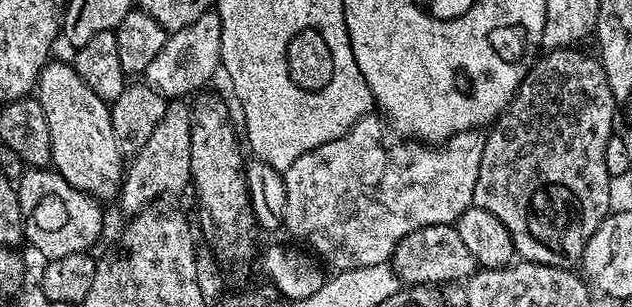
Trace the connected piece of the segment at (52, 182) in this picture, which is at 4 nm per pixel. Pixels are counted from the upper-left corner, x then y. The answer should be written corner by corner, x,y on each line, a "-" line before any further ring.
31,168
17,182
19,205
23,215
23,235
47,260
65,258
65,254
91,252
103,232
104,205
86,192
78,192
54,170

